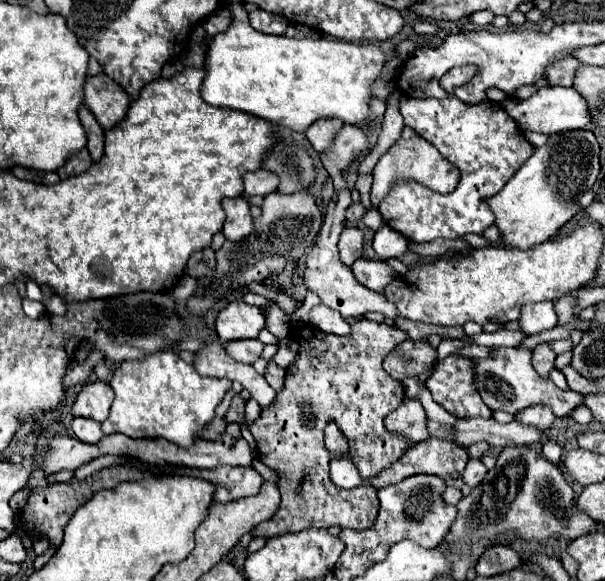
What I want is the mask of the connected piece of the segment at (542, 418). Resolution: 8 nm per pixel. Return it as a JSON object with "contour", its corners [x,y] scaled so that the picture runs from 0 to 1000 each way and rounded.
{"contour":[[[879,699],[879,702],[873,702],[873,706],[879,706],[879,716],[853,716],[853,723],[860,723],[863,730],[876,730],[876,733],[886,733],[886,737],[893,737],[893,740],[906,740],[906,737],[912,737],[909,733],[909,716],[912,716],[912,730],[916,730],[916,723],[919,723],[919,716],[912,713],[912,706],[909,702],[902,702],[902,699]]]}

